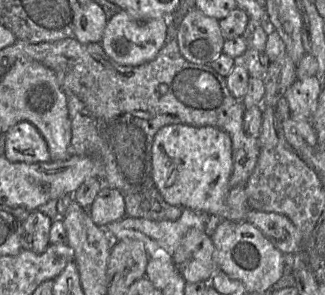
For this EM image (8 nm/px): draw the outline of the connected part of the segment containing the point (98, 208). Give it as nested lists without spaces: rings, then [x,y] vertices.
[[[103,186],[88,209],[92,221],[100,228],[126,216],[122,193],[112,187]]]

